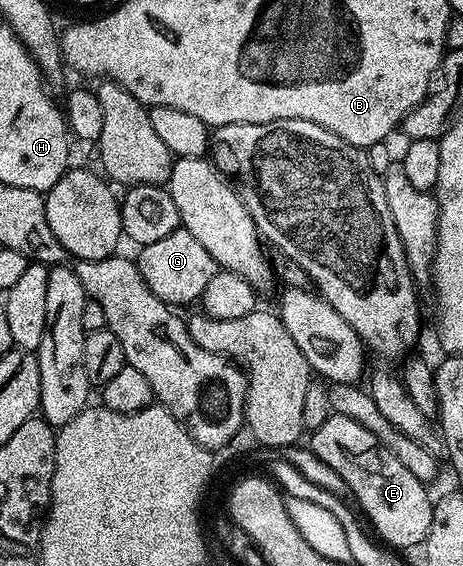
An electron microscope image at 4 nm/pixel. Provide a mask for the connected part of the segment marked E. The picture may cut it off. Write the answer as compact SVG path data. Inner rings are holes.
M335 414L328 416L311 436L310 449L314 455L346 482L351 495L360 503L359 511L368 515L373 528L371 531L377 537L380 535L379 539L385 545L393 544L388 545L393 549L423 545L432 521L433 497L428 497L426 485L414 478L414 474L410 474L394 454L390 454L383 442L374 438L366 426L354 422L354 418Z

